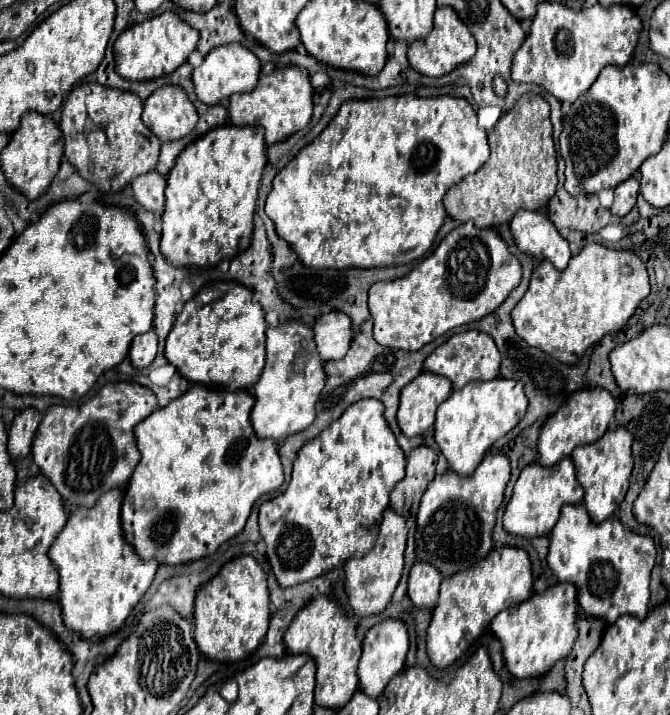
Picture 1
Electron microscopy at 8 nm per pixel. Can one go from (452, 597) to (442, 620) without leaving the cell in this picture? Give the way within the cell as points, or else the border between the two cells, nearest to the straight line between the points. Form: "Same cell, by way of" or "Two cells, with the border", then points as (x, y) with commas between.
Same cell, by way of (440, 619)

